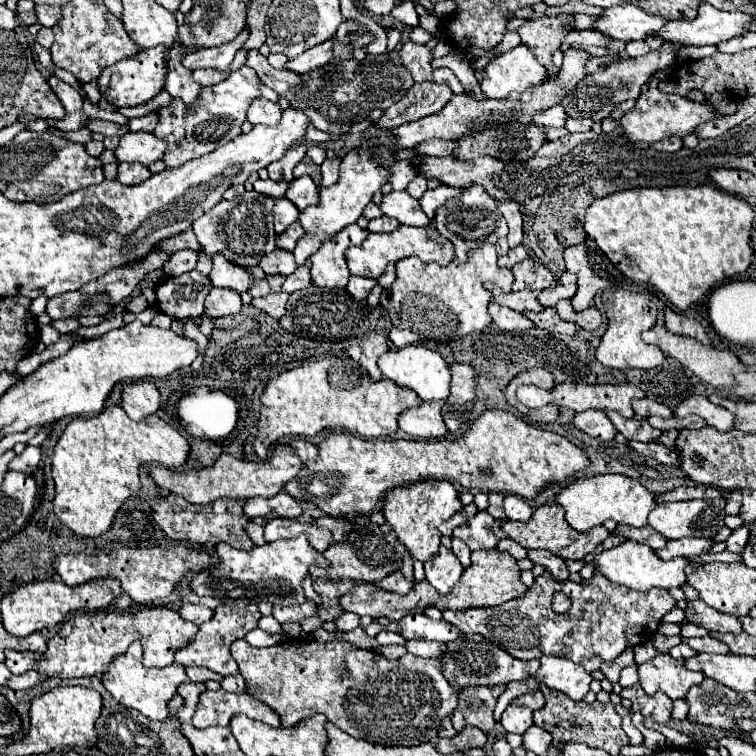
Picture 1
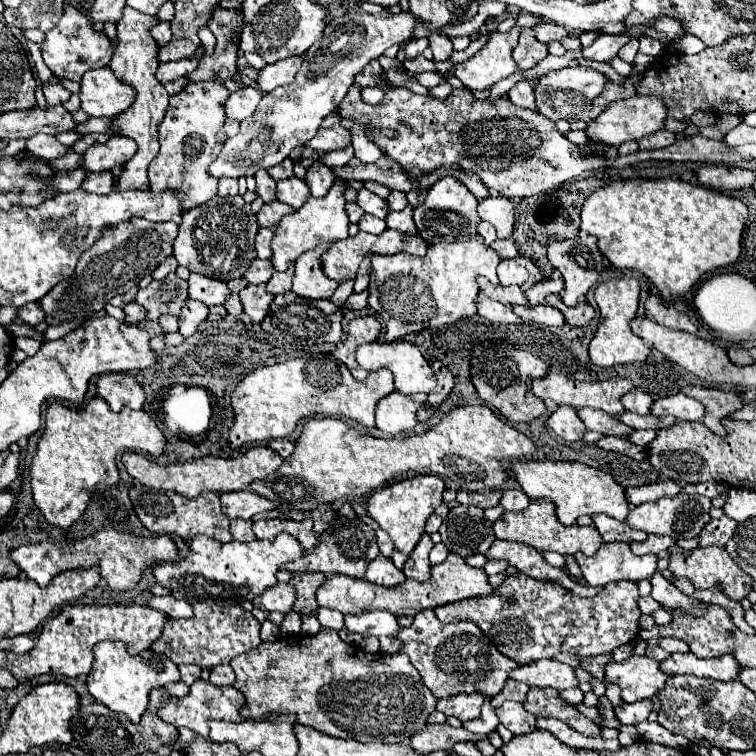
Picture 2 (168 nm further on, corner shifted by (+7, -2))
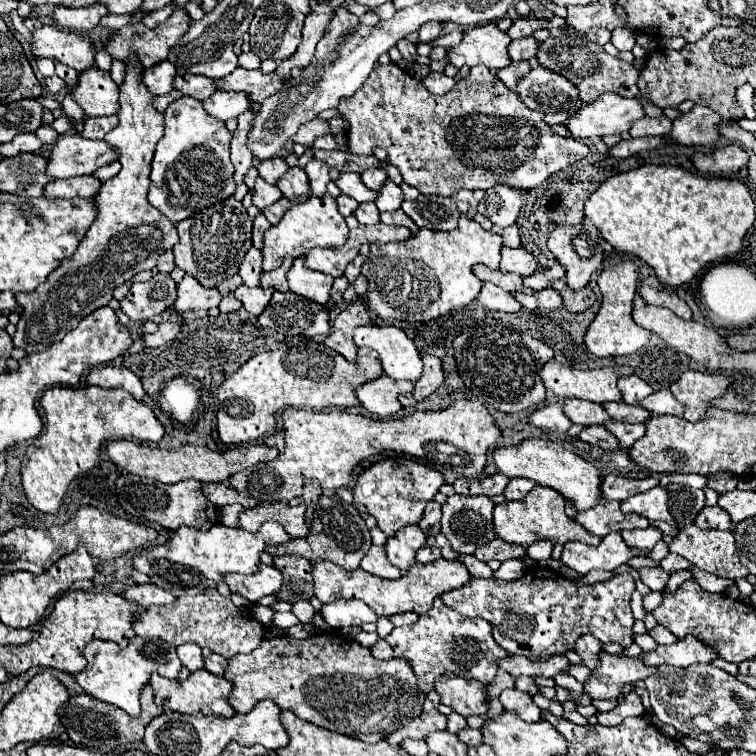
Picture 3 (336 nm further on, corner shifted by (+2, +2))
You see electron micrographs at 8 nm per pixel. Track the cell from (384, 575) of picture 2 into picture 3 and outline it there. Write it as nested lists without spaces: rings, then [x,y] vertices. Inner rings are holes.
[[[371,546],[367,556],[361,562],[361,568],[365,568],[369,574],[377,574],[381,578],[399,578],[401,572],[387,560],[385,546]]]

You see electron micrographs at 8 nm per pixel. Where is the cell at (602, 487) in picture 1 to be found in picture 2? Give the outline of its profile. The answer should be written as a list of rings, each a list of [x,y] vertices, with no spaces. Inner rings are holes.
[[[532,460],[532,462],[510,462],[512,472],[520,488],[534,498],[548,498],[556,504],[558,520],[564,526],[572,526],[578,516],[592,514],[608,514],[616,520],[626,520],[628,500],[624,496],[624,488],[614,482],[608,472],[590,468],[580,462],[558,462],[558,460]]]

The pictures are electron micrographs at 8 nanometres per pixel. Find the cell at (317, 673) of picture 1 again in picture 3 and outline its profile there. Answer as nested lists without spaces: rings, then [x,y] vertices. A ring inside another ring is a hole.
[[[313,632],[303,640],[285,634],[269,638],[253,652],[229,658],[225,678],[233,682],[229,702],[241,714],[269,698],[301,720],[369,744],[385,740],[417,718],[425,700],[405,658],[377,660],[369,648],[331,632]]]

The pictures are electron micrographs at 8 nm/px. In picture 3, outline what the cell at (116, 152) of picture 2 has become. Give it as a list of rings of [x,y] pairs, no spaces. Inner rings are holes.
[[[65,134],[51,150],[49,174],[55,180],[93,174],[97,168],[115,162],[119,158],[117,154],[117,148],[105,140],[87,140],[79,134]]]

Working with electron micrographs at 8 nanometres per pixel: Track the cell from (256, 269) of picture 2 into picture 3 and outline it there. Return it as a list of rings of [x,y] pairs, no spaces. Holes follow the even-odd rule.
[[[251,248],[245,256],[245,260],[241,262],[243,266],[239,268],[239,276],[243,278],[243,282],[247,286],[259,286],[261,274],[263,274],[263,252],[257,248]]]

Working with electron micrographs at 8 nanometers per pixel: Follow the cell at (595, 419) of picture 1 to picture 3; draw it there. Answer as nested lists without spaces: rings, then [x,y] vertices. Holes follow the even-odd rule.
[[[557,402],[557,404],[549,404],[537,412],[531,414],[531,422],[539,428],[549,428],[549,430],[555,430],[555,432],[567,432],[571,428],[571,420],[565,416],[563,412],[563,406]]]

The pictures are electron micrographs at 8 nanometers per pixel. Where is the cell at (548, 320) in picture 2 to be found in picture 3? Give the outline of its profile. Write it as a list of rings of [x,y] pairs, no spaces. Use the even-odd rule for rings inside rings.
[[[553,288],[533,292],[529,298],[535,304],[535,308],[541,308],[541,310],[559,310],[559,308],[563,308],[563,300]]]

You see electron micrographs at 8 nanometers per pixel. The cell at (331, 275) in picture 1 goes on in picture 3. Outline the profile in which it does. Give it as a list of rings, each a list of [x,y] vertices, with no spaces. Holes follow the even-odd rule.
[[[301,256],[293,262],[293,266],[287,274],[287,280],[289,280],[289,290],[303,298],[309,298],[319,304],[327,304],[331,298],[333,278],[329,278],[327,274],[309,270],[305,266],[305,256]]]

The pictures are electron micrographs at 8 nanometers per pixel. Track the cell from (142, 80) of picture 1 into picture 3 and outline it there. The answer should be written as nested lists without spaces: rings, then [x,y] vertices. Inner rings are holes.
[[[101,68],[79,74],[73,98],[85,116],[111,116],[119,110],[119,88],[111,74]]]

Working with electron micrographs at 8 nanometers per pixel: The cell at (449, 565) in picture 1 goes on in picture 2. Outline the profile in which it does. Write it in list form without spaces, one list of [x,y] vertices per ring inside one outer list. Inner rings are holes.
[[[422,534],[420,542],[416,544],[416,550],[408,556],[402,572],[406,578],[416,578],[420,582],[426,582],[430,578],[430,562],[428,562],[428,552],[432,550],[434,542],[430,540],[428,534]]]

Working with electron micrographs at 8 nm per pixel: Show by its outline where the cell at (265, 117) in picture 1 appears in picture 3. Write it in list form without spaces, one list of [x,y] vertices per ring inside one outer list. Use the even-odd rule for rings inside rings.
[[[219,90],[217,94],[211,94],[209,98],[205,98],[203,102],[209,114],[223,120],[239,118],[243,112],[249,112],[253,108],[253,100],[249,98],[249,94],[231,92],[231,90]]]

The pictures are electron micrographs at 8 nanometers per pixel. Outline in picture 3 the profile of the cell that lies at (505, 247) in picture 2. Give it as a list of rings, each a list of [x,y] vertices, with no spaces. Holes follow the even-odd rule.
[[[509,226],[509,228],[493,228],[501,238],[503,238],[503,246],[507,248],[519,248],[521,246],[521,238],[519,238],[519,230],[517,226]]]

